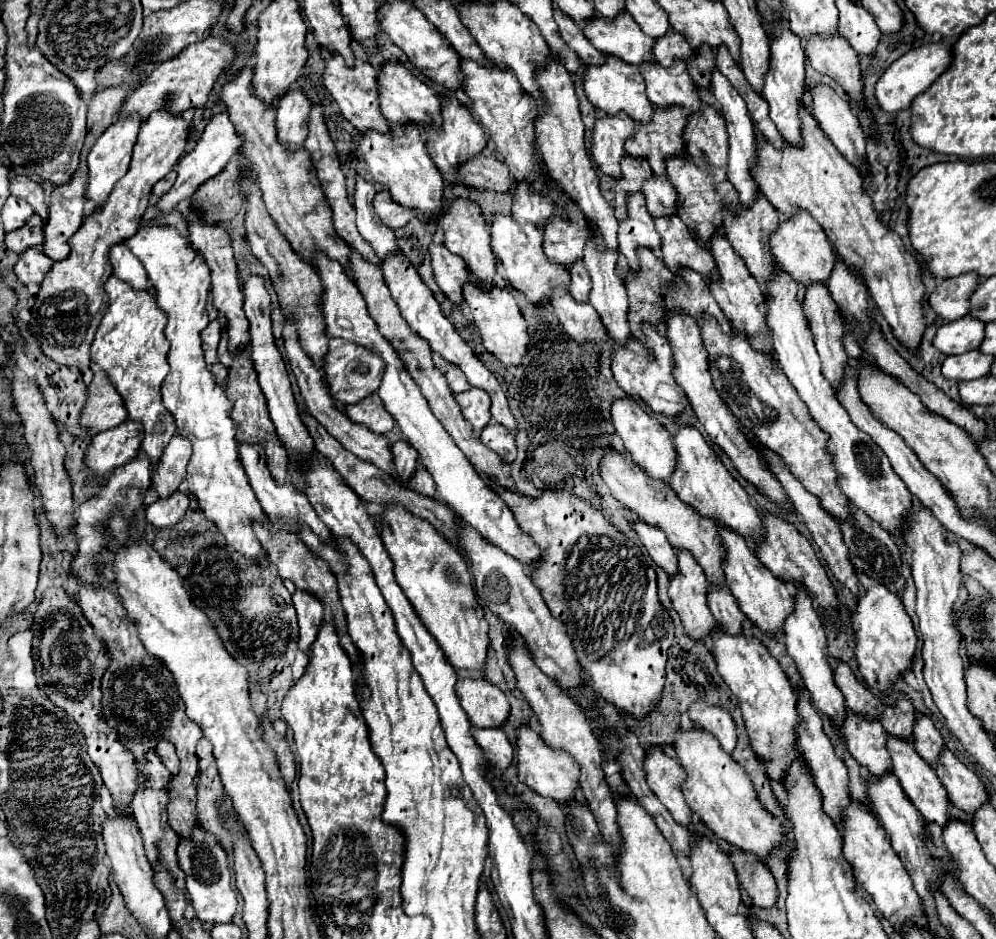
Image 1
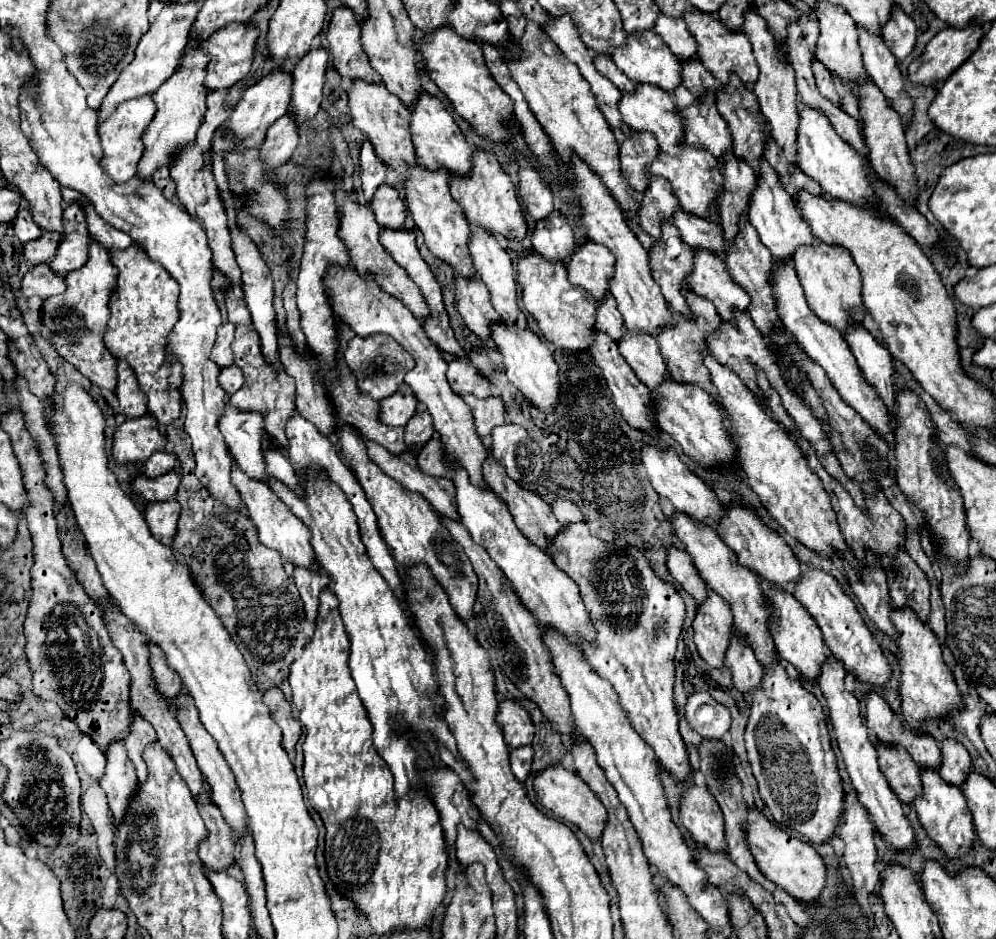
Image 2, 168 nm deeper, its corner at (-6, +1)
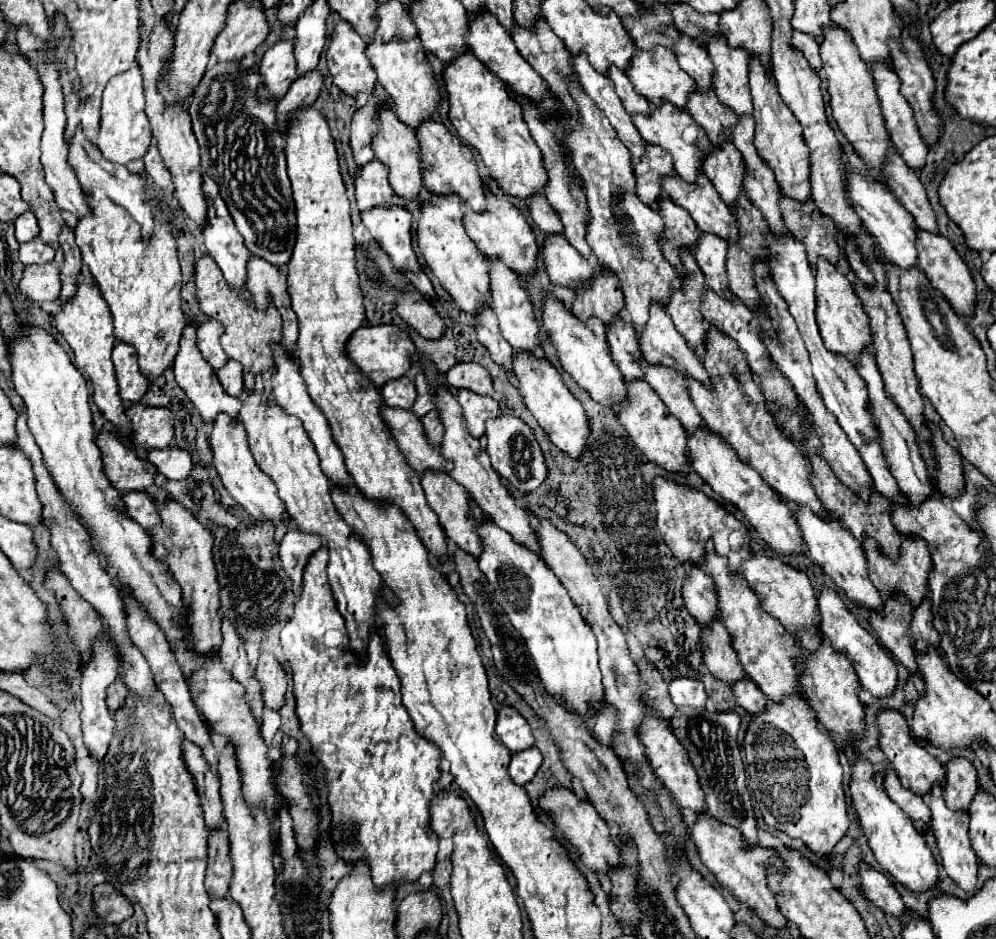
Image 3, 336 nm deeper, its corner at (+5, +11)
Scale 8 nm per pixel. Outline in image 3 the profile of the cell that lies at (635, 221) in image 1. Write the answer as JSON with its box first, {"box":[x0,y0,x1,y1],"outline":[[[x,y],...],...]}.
{"box":[666,250,708,350],"outline":[[[682,250],[680,260],[686,264],[688,276],[682,280],[682,288],[672,292],[672,300],[666,308],[676,330],[684,336],[692,350],[704,348],[708,326],[704,324],[704,316],[700,312],[702,294],[706,290],[706,278],[702,270],[696,266],[696,260],[688,250]]]}

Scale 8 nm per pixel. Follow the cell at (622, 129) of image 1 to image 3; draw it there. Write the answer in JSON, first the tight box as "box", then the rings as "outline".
{"box":[634,144,676,206],"outline":[[[648,144],[648,154],[644,154],[640,162],[634,162],[634,172],[636,172],[638,198],[646,206],[656,206],[662,194],[660,178],[676,174],[672,156],[668,154],[668,150],[660,146],[650,146],[650,144]]]}

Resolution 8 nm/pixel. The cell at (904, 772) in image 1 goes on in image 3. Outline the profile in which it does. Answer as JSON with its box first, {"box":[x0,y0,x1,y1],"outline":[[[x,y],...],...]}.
{"box":[928,786,978,892],"outline":[[[934,786],[934,790],[928,794],[928,806],[932,810],[932,830],[938,842],[938,850],[942,856],[942,866],[946,868],[948,876],[966,892],[976,890],[976,878],[978,878],[978,858],[970,846],[970,836],[968,836],[968,824],[970,816],[966,812],[952,812],[946,808],[944,798],[942,798],[942,788]]]}

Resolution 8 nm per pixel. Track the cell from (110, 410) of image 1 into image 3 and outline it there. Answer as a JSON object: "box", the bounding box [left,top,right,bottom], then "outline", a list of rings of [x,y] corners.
{"box":[112,342,148,404],"outline":[[[126,342],[116,344],[112,352],[112,362],[116,368],[122,400],[128,404],[140,402],[148,390],[148,378],[144,378],[144,374],[140,372],[136,350]]]}

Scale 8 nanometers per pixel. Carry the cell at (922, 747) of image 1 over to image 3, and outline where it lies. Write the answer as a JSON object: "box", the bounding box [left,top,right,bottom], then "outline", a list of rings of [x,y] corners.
{"box":[944,758,980,812],"outline":[[[956,758],[948,762],[946,782],[944,782],[944,800],[950,810],[968,812],[970,802],[980,790],[976,768],[966,758]]]}

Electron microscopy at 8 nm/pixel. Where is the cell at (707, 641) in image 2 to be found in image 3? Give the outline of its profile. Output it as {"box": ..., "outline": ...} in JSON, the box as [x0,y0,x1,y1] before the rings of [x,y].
{"box":[702,622,746,686],"outline":[[[714,622],[710,630],[702,630],[704,644],[704,664],[714,678],[720,682],[734,686],[740,680],[746,680],[744,666],[736,658],[736,650],[732,648],[732,638],[722,622]]]}

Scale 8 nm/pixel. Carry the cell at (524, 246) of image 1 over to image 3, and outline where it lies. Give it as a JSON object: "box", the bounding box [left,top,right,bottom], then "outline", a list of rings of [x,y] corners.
{"box":[542,296,626,412],"outline":[[[554,296],[544,298],[542,312],[544,312],[542,324],[546,326],[546,330],[552,338],[552,344],[558,350],[562,368],[572,376],[572,380],[580,388],[584,388],[592,396],[594,402],[598,402],[602,406],[608,406],[614,412],[618,412],[620,404],[626,398],[626,386],[624,386],[624,378],[620,374],[620,368],[612,360],[612,352],[608,350],[606,326],[598,318],[592,318],[592,322],[586,322],[586,324],[580,322]]]}

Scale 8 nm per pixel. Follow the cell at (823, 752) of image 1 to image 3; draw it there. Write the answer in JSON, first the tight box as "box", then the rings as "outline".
{"box":[860,862,906,918],"outline":[[[866,862],[860,864],[860,878],[862,878],[862,890],[872,904],[896,918],[900,918],[906,912],[906,906],[900,898],[900,894],[894,888],[894,882],[890,882],[882,872],[870,868]]]}

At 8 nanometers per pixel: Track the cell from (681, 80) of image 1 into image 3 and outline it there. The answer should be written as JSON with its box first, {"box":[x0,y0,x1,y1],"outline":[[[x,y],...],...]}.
{"box":[704,142,746,214],"outline":[[[724,142],[724,146],[714,146],[714,154],[710,154],[704,162],[704,174],[718,190],[720,198],[730,206],[732,214],[736,214],[736,202],[740,192],[744,190],[746,166],[740,150],[732,142]]]}

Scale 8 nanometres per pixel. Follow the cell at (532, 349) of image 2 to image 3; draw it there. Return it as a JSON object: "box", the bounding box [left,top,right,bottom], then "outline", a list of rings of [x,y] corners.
{"box":[514,352,590,458],"outline":[[[524,352],[514,358],[514,374],[518,378],[518,392],[522,394],[528,410],[538,420],[542,430],[550,436],[554,446],[564,452],[568,458],[580,458],[586,450],[586,442],[590,436],[590,420],[582,404],[572,396],[572,392],[562,384],[560,372],[546,360],[532,354],[528,358]]]}

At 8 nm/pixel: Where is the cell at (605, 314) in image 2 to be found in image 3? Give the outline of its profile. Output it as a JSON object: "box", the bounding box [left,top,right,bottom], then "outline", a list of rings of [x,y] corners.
{"box":[608,318,644,382],"outline":[[[616,318],[612,326],[608,326],[608,344],[612,350],[612,358],[616,358],[620,372],[626,382],[644,380],[644,372],[640,362],[644,362],[638,334],[632,324],[626,324],[622,318]]]}

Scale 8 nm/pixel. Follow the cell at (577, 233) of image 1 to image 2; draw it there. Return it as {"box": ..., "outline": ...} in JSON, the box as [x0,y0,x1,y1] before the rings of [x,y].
{"box":[567,240,615,296],"outline":[[[587,240],[585,244],[577,244],[567,262],[567,278],[571,284],[583,286],[593,296],[603,296],[607,292],[607,276],[611,276],[611,264],[615,264],[615,256],[603,244]]]}

